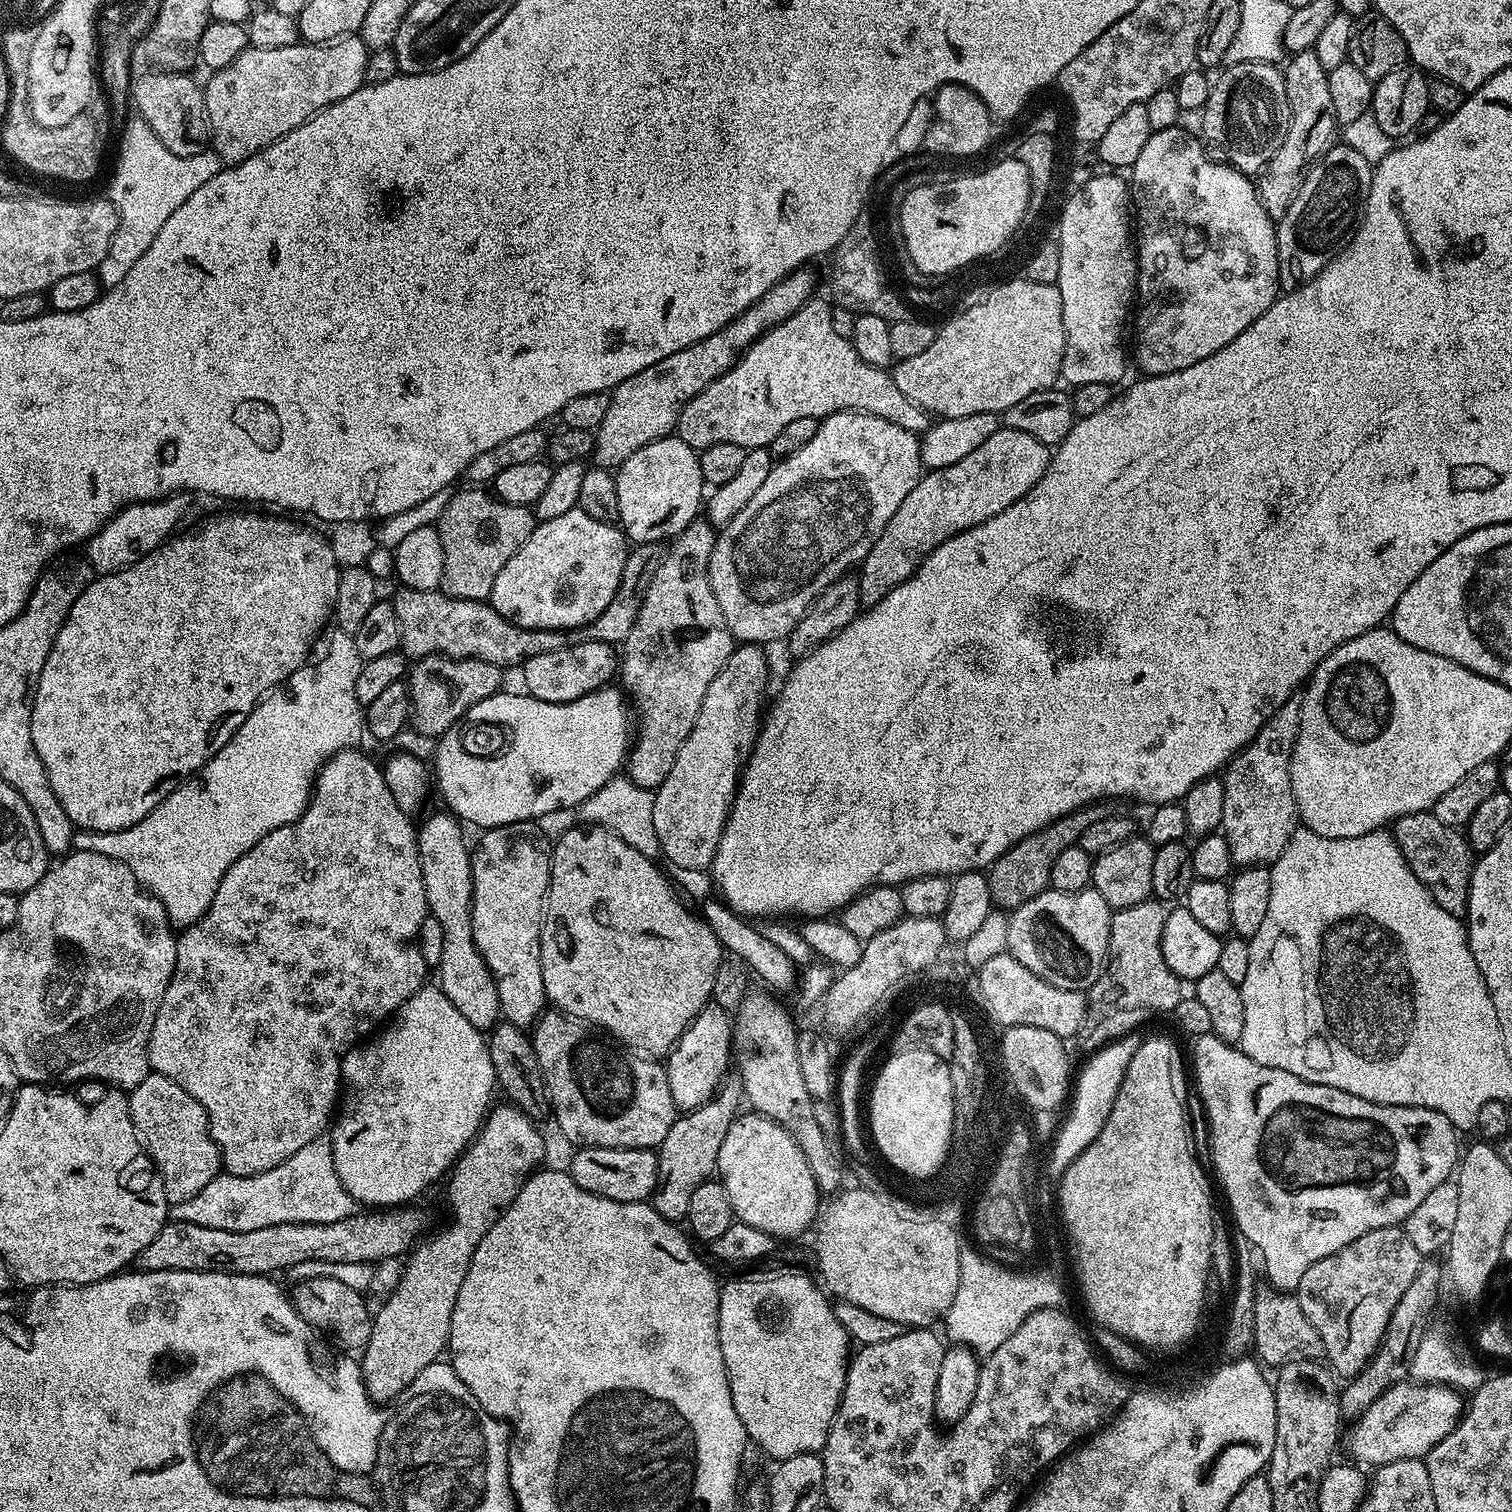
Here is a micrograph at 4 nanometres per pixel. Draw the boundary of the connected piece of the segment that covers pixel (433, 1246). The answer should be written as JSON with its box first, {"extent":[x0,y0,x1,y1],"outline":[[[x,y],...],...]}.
{"extent":[358,1103,544,1406],"outline":[[[511,1103],[493,1107],[475,1140],[460,1153],[459,1160],[447,1173],[448,1208],[452,1217],[445,1228],[437,1230],[436,1236],[421,1239],[407,1253],[404,1273],[396,1289],[385,1298],[380,1309],[375,1309],[370,1342],[358,1360],[368,1397],[377,1404],[384,1406],[395,1400],[426,1366],[437,1363],[443,1357],[440,1355],[445,1355],[454,1302],[458,1290],[462,1290],[462,1278],[466,1278],[478,1242],[482,1242],[500,1213],[510,1206],[529,1176],[541,1167],[544,1136],[532,1124],[535,1124],[533,1117]]]}

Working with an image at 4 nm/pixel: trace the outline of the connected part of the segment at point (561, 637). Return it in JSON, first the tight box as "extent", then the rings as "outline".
{"extent":[391,587,582,670],"outline":[[[401,587],[397,596],[391,597],[394,614],[398,614],[400,627],[400,648],[405,656],[419,658],[422,656],[449,656],[455,660],[481,660],[497,664],[501,670],[508,670],[515,666],[523,666],[530,658],[540,654],[547,654],[568,645],[578,644],[582,640],[581,633],[576,630],[538,630],[537,628],[519,628],[511,624],[502,614],[493,610],[491,603],[483,600],[463,600],[448,596],[439,590],[427,592]]]}

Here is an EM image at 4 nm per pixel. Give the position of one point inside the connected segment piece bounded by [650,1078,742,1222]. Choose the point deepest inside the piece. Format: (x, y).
(687, 1158)

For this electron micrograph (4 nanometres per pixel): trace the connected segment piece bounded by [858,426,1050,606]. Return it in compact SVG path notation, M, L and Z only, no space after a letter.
M1000 426L996 433L983 442L982 446L975 447L970 454L959 459L958 462L944 469L925 471L914 486L914 490L906 494L902 506L894 510L894 518L886 522L878 542L874 542L874 546L859 565L861 605L876 604L899 584L909 580L920 569L924 559L942 542L946 542L952 536L957 536L959 532L965 532L994 518L994 514L1002 514L1006 506L1014 506L1014 502L1018 502L1018 498L1027 494L1042 478L1042 474L1046 474L1049 459L1049 445L1038 442L1038 438L1030 438L1030 434L1022 434L1022 430Z

